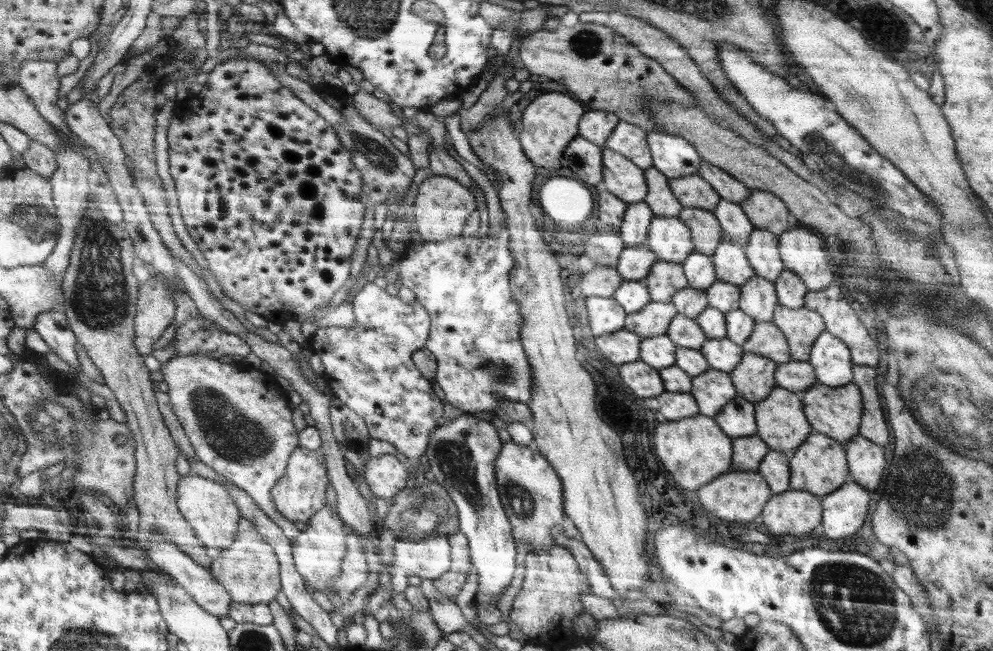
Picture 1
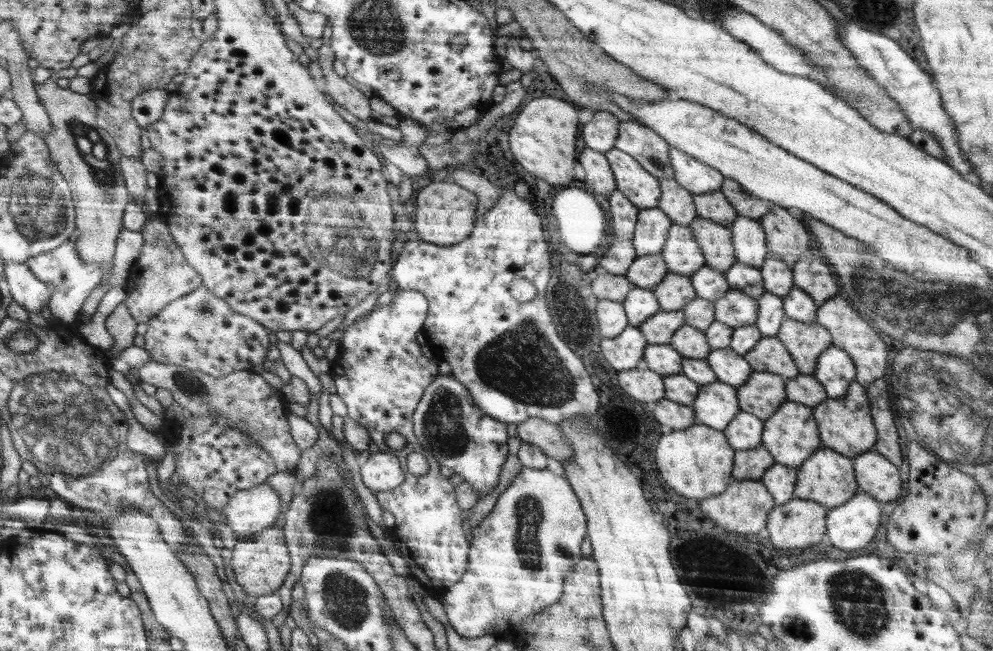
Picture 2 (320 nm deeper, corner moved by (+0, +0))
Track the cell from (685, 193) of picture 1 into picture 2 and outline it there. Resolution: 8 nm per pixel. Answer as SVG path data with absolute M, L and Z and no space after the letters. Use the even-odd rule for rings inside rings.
M720 190L705 192L704 194L693 194L693 201L698 217L711 220L726 228L732 226L738 215Z

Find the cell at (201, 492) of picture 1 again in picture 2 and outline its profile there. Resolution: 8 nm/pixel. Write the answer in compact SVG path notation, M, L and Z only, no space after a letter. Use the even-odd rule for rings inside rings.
M262 483L231 496L224 513L226 522L239 540L259 535L274 526L280 512L280 495L269 484Z

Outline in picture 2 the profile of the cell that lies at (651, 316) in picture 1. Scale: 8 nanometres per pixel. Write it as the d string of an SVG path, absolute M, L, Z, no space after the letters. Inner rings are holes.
M659 310L658 313L648 317L640 324L648 344L669 344L672 335L681 326L685 325L683 311L666 312Z

